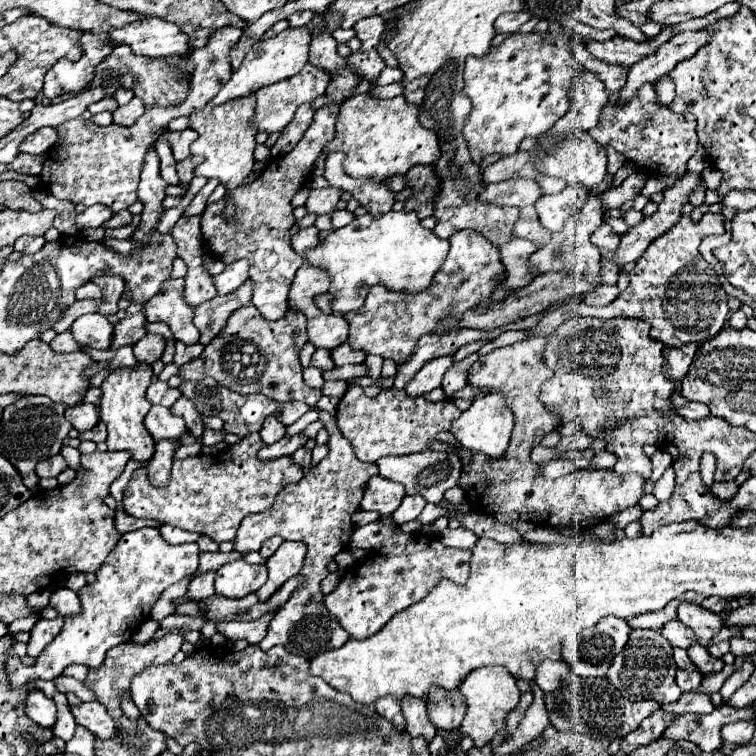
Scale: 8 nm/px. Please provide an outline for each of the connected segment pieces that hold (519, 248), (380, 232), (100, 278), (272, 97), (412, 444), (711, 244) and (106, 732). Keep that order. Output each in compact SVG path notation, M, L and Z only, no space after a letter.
M511 239L507 243L503 243L501 247L501 261L505 265L505 273L507 273L507 279L503 283L505 289L521 289L525 287L527 283L531 283L531 279L535 277L529 269L529 255L535 251L533 243L525 241L525 239Z
M389 211L379 217L371 213L359 215L349 225L331 231L325 241L309 251L307 261L329 273L329 293L335 297L333 311L351 313L363 305L369 287L377 283L393 291L421 293L429 287L447 253L449 239L441 239L431 229L425 229L415 211Z
M101 273L93 277L93 283L97 283L103 289L103 303L99 305L101 315L117 313L117 301L121 299L121 293L125 289L125 281L113 273Z
M305 65L297 75L289 77L289 79L283 79L283 81L277 81L273 85L267 85L267 87L261 87L255 97L257 97L257 105L255 105L255 115L251 119L251 125L257 129L257 131L265 131L265 133L273 133L273 131L281 131L283 127L289 125L289 121L293 119L295 115L295 109L301 105L301 103L307 103L307 101L313 101L315 97L323 95L327 85L331 81L331 75L327 75L323 69L319 67L313 67L313 65Z
M348 385L347 393L341 397L337 407L337 425L349 439L353 453L361 461L377 463L387 455L409 455L429 451L431 443L437 441L441 431L451 431L453 419L461 411L451 399L431 403L427 399L409 399L405 391L385 389L377 397L367 397L359 385Z
M725 232L724 234L718 236L709 235L702 240L699 246L701 256L709 263L710 267L716 271L723 288L725 288L725 281L728 280L724 275L723 264L713 255L713 249L716 246L727 244L730 241L730 238L730 232Z
M99 701L83 702L71 707L71 713L78 726L93 731L95 737L99 737L99 739L113 739L119 731L113 717L107 713L107 709Z

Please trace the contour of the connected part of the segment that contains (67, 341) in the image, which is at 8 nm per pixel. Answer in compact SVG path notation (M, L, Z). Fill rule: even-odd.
M65 331L65 333L59 333L59 335L51 341L51 347L53 347L53 351L65 353L65 351L77 351L77 349L81 349L83 345L75 341L75 337L73 337L71 331Z

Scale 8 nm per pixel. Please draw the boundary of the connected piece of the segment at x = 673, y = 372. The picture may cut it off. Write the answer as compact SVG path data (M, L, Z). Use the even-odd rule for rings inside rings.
M689 343L683 347L663 347L663 355L667 361L667 371L669 371L669 379L683 379L689 371L689 365L697 353L699 345L697 343Z

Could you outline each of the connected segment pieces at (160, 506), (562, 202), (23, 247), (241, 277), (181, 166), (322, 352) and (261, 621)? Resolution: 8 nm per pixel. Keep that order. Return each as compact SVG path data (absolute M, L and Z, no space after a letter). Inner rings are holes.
M253 433L217 455L201 453L195 457L175 459L171 479L165 487L153 487L147 477L147 467L139 467L123 495L125 511L131 517L145 517L157 521L159 525L169 523L185 531L207 535L215 543L235 541L237 529L247 515L273 507L277 493L305 475L305 471L301 471L291 457L259 461L257 447L263 447L263 443L259 433Z
M567 185L557 195L543 195L537 201L537 213L541 225L551 231L559 233L567 219L577 213L577 207L583 207L587 201L587 189L581 185Z
M19 237L13 245L15 251L21 251L21 253L37 253L41 247L45 245L45 239L43 237Z
M239 259L239 261L227 265L227 269L223 273L213 277L217 293L227 295L227 293L235 291L239 285L243 285L249 279L247 271L249 271L249 261L245 261L245 259Z
M191 155L191 159L185 159L181 163L177 163L177 177L183 183L189 183L193 179L193 159L197 159L195 155Z
M317 349L317 351L313 353L313 357L311 357L311 365L313 365L313 367L319 367L321 371L333 369L335 365L333 365L333 359L331 359L331 351L327 351L327 349Z
M267 613L255 621L215 621L217 631L227 639L247 639L251 645L257 645L267 631L273 613Z

